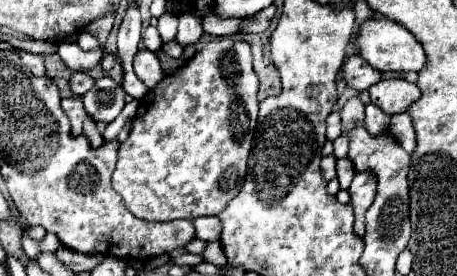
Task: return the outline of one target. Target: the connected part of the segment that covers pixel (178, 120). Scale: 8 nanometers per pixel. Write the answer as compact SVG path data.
M222 37L222 39L214 39L214 41L206 43L178 71L174 71L172 75L166 75L154 89L150 89L140 99L140 107L138 107L136 117L132 121L132 131L130 131L128 139L120 145L118 165L116 165L116 171L112 175L112 187L122 195L126 207L130 209L130 213L134 213L136 217L146 219L146 221L196 219L196 217L202 217L202 215L218 215L218 213L222 213L222 209L228 205L228 201L232 197L236 197L236 193L240 193L240 185L244 183L244 177L246 177L246 165L248 165L248 155L250 155L250 149L252 149L256 117L258 117L256 93L258 93L258 77L256 77L256 73L252 69L250 45L246 41L236 41L236 39L230 39L230 37Z

